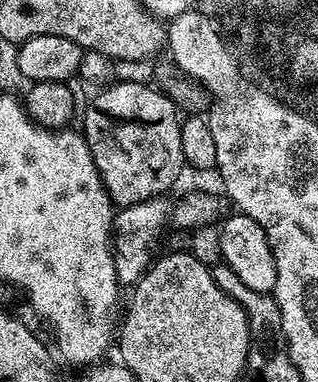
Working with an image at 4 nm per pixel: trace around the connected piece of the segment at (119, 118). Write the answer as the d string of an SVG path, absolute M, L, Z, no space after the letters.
M123 79L116 80L114 85L108 85L100 88L99 93L91 102L87 105L87 110L83 113L83 126L81 126L81 132L85 140L89 151L93 155L93 163L97 163L97 171L101 175L101 179L105 183L107 188L107 194L112 199L112 202L116 206L122 207L125 205L132 205L133 203L141 203L142 201L148 201L154 197L164 196L168 191L167 188L182 175L183 169L185 170L185 162L183 159L183 152L181 151L181 113L180 110L175 108L175 104L165 96L165 94L159 90L154 84L148 83L148 85L142 85L139 81L123 81Z

